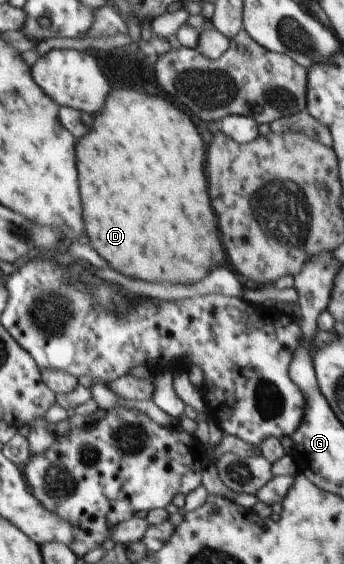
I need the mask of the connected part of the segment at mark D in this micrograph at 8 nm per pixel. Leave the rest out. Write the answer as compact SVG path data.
M113 90L107 98L105 112L99 114L93 122L93 132L87 134L77 144L77 168L79 168L79 186L81 186L81 202L83 202L83 222L87 238L91 240L91 246L97 250L97 254L117 272L123 276L135 278L135 280L147 280L147 282L167 282L167 284L195 284L202 281L212 270L227 266L228 258L220 238L218 220L215 220L211 200L207 194L207 178L205 178L205 146L203 140L193 126L191 118L177 110L173 104L159 96L149 96L145 92L125 92L125 90Z

